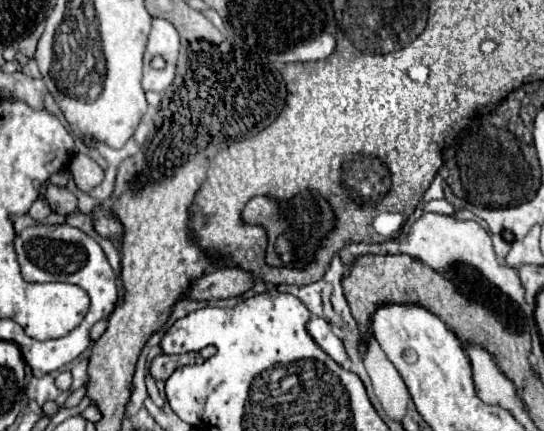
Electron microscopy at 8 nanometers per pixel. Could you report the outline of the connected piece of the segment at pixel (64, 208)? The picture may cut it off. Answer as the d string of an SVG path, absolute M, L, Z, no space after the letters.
M48 185L48 191L46 191L46 199L52 207L54 213L58 215L70 215L72 211L76 211L76 195L70 193L66 187L58 187L58 185Z

